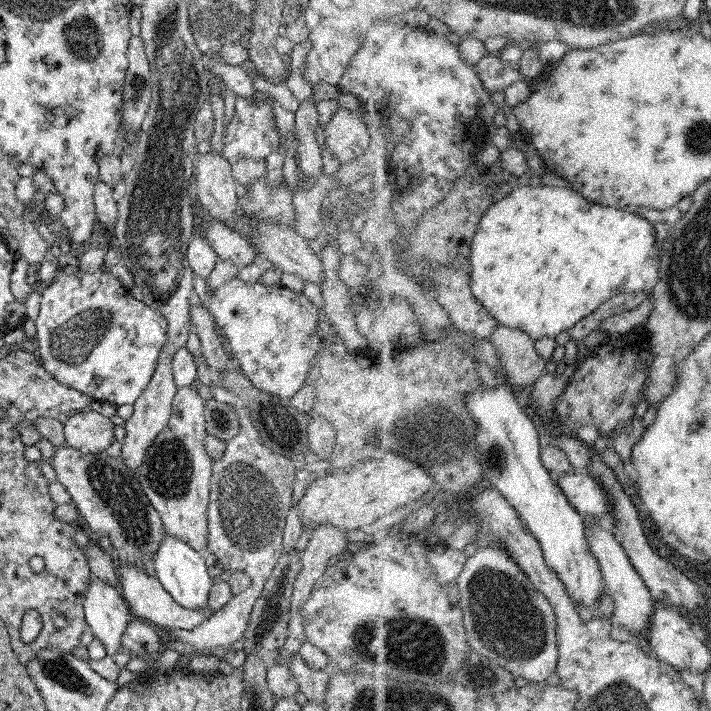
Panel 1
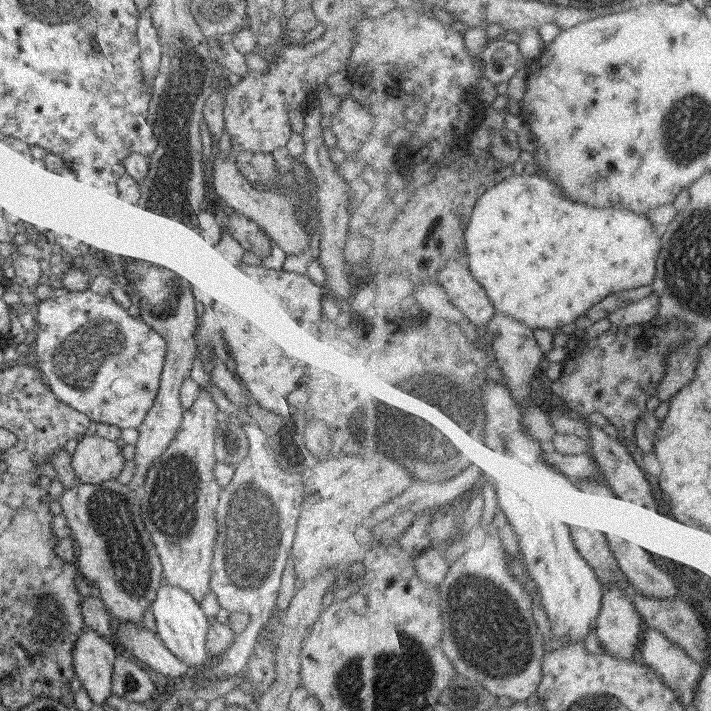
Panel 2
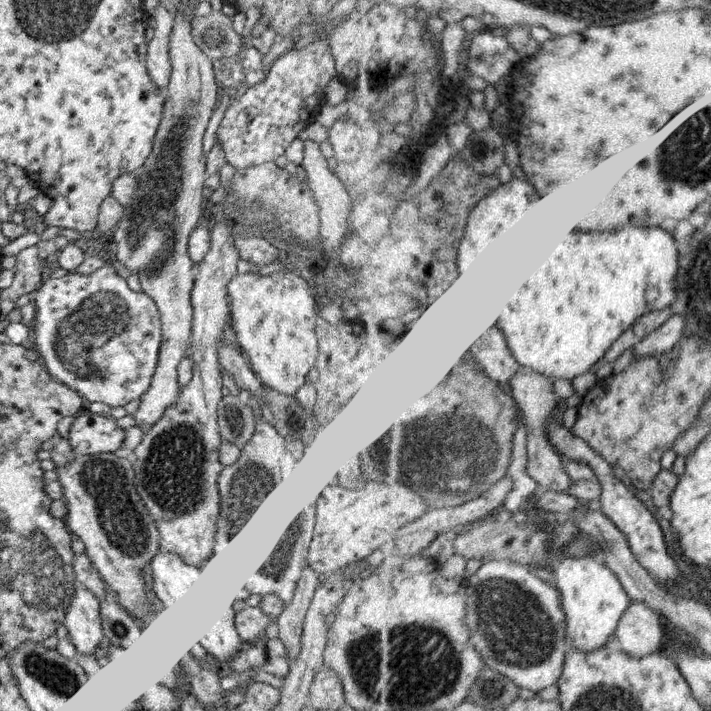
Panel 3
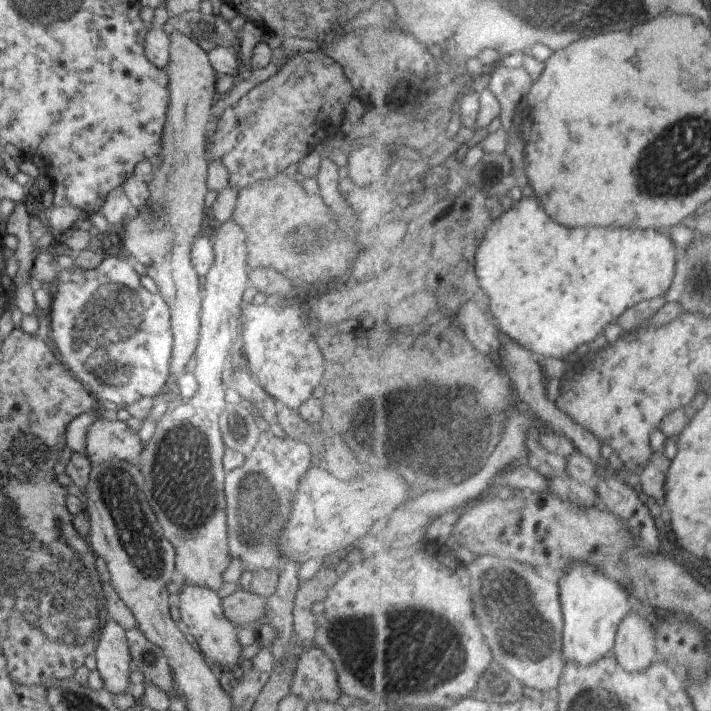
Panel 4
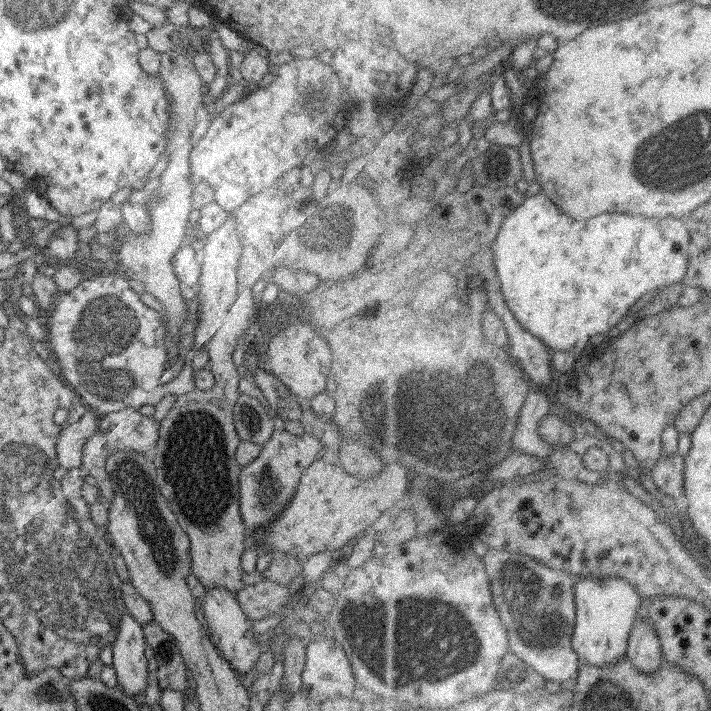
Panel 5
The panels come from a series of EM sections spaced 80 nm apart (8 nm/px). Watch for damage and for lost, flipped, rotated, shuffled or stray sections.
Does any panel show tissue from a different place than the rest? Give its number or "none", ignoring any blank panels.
none

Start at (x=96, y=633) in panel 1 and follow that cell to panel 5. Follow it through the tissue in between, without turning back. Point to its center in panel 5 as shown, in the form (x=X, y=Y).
(x=129, y=666)

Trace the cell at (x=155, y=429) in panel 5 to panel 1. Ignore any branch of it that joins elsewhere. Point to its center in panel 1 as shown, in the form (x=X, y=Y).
(x=88, y=432)

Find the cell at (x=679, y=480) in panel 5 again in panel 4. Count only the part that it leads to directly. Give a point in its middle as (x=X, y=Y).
(x=653, y=479)

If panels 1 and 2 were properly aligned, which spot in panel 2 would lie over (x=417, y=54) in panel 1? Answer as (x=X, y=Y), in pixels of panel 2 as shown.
(x=427, y=39)

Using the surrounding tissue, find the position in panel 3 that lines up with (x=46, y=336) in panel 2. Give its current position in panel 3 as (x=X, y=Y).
(x=40, y=317)

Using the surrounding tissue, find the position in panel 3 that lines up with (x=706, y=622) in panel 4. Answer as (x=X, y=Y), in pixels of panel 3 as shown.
(x=710, y=620)

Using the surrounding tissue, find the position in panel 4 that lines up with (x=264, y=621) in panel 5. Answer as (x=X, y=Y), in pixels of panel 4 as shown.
(x=253, y=632)

